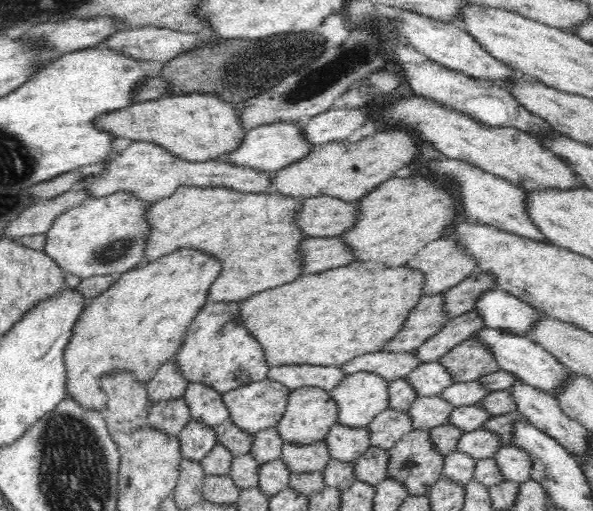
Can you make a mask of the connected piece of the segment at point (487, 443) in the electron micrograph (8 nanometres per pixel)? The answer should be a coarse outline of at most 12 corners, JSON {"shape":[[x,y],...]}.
{"shape":[[464,431],[457,451],[477,460],[493,458],[501,448],[495,432]]}

